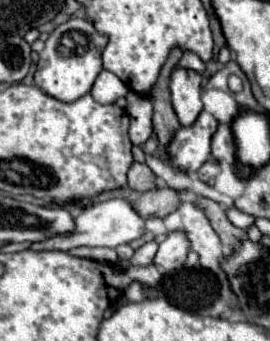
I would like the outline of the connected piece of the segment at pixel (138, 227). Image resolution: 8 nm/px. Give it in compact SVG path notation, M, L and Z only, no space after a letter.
M109 199L89 207L83 207L75 217L75 231L71 235L55 235L55 239L43 239L31 243L31 251L69 251L73 247L119 247L121 243L131 243L145 231L145 219L141 219L133 205L123 199Z

